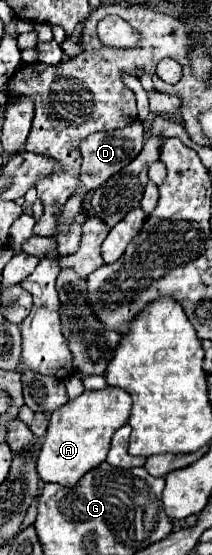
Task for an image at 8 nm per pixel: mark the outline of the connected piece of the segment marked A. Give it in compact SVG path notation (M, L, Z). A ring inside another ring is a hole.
M105 386L103 390L85 390L79 398L69 400L65 406L51 414L51 422L47 428L47 436L43 440L37 472L43 482L57 482L61 486L75 486L79 478L91 468L105 462L111 436L127 424L131 414L131 396L113 386Z

